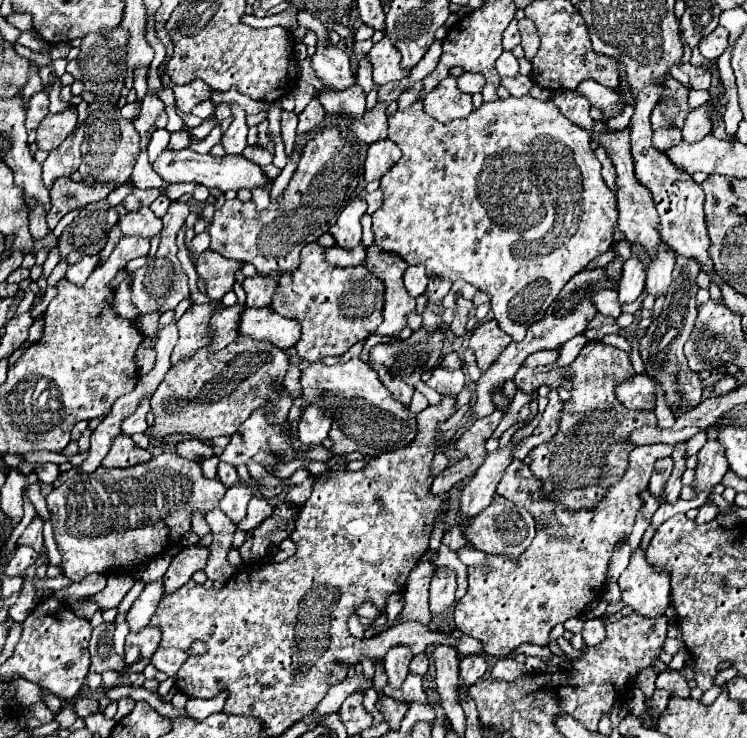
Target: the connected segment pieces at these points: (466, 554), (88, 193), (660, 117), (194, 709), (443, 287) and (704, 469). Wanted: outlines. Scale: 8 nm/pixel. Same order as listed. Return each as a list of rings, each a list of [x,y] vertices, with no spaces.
[[[463,545],[463,547],[457,551],[457,557],[459,557],[467,567],[471,567],[471,565],[473,565],[473,567],[483,567],[487,555],[485,555],[483,551],[479,553],[479,551],[471,549],[469,545]]]
[[[67,177],[57,179],[50,191],[52,206],[46,214],[48,227],[53,229],[59,223],[59,219],[65,217],[73,209],[81,209],[87,203],[105,199],[115,187],[117,187],[117,183],[111,183],[111,181],[95,183],[95,187],[93,187],[93,185],[85,185],[85,183],[73,183]]]
[[[667,77],[663,83],[663,95],[651,113],[653,129],[683,127],[683,121],[689,113],[687,97],[689,97],[689,89],[683,87],[677,79]]]
[[[221,691],[219,695],[211,697],[211,699],[189,699],[187,705],[185,705],[185,709],[187,709],[187,713],[193,719],[201,721],[201,719],[207,719],[207,715],[213,715],[213,713],[223,711],[223,705],[225,705],[227,695],[229,695],[227,691]]]
[[[431,277],[425,293],[427,293],[429,301],[437,303],[437,301],[441,301],[449,293],[449,289],[451,289],[451,281],[449,279],[445,281],[445,279],[439,279],[439,277]]]
[[[719,427],[707,431],[707,443],[699,451],[699,465],[695,469],[695,493],[711,491],[717,483],[721,483],[723,475],[729,469],[725,447],[717,439],[719,439]]]

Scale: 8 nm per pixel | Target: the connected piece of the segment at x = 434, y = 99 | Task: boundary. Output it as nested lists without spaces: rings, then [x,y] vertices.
[[[447,77],[435,87],[423,101],[425,113],[439,123],[451,123],[453,119],[467,117],[473,111],[471,95],[459,95],[455,87],[455,77]]]

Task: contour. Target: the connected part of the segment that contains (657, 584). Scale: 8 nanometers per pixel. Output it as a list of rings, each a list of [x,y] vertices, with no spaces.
[[[641,547],[631,555],[629,567],[619,577],[621,597],[625,605],[631,605],[643,617],[665,615],[669,605],[669,573],[659,571],[645,557]]]

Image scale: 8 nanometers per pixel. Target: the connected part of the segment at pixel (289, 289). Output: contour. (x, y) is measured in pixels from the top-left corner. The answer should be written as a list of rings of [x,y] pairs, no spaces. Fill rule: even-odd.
[[[309,243],[301,251],[301,265],[295,271],[285,273],[279,281],[271,299],[271,309],[283,317],[291,317],[301,323],[301,343],[295,347],[299,357],[303,357],[305,361],[321,361],[321,357],[327,355],[343,355],[357,341],[363,341],[371,329],[377,329],[383,321],[383,303],[385,287],[365,265],[335,267],[325,261],[325,249],[319,243]]]

